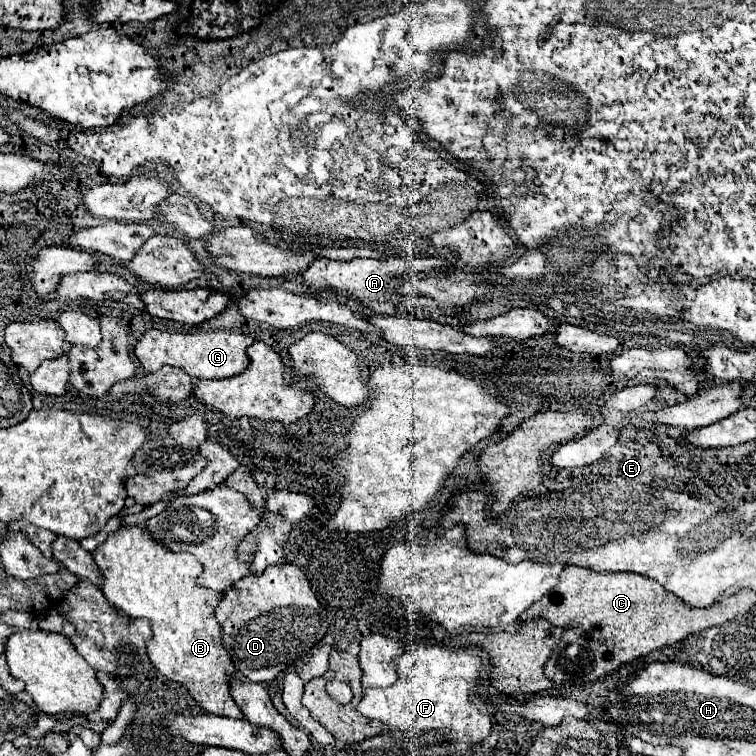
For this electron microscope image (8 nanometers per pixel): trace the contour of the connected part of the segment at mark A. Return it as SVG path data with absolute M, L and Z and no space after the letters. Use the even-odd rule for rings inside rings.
M353 258L349 262L329 262L329 260L317 260L303 272L303 282L309 288L309 292L321 292L325 286L339 288L343 292L349 292L357 300L361 300L365 306L373 308L376 314L392 315L395 313L395 305L390 298L395 296L395 286L401 284L407 270L430 270L437 266L439 258L389 258L389 260L371 260L371 258Z

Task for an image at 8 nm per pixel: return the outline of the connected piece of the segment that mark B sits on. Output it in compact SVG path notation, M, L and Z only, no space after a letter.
M121 526L117 532L109 534L103 544L97 546L93 552L93 560L103 572L103 594L105 598L123 610L129 616L135 618L147 618L151 622L153 640L147 644L147 654L153 666L167 678L181 682L187 686L189 694L199 702L199 706L217 716L229 716L229 718L243 718L241 710L233 702L229 694L229 676L237 674L221 638L221 626L215 618L215 608L223 600L219 592L203 588L197 584L197 576L203 572L203 566L189 556L187 552L173 552L167 550L161 542L155 542L151 534L147 534L147 526Z

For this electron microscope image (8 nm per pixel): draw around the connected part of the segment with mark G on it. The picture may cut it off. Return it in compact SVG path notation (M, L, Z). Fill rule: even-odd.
M147 330L135 344L135 356L147 372L155 372L161 366L179 366L191 378L229 378L243 372L249 366L247 346L253 344L251 336L239 332L197 332L179 334L163 330Z

